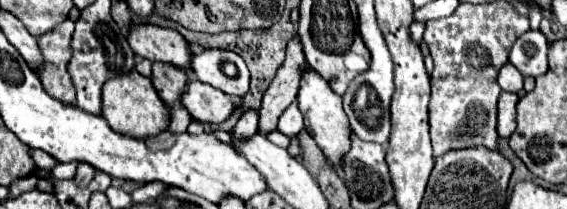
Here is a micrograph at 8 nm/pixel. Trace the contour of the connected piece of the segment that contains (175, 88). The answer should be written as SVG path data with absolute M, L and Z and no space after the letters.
M168 63L152 65L152 85L158 89L158 95L166 105L174 107L180 101L186 83L188 83L188 75L178 67Z

